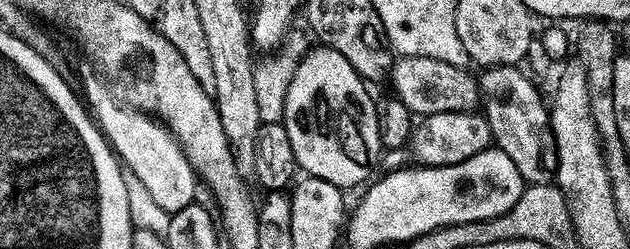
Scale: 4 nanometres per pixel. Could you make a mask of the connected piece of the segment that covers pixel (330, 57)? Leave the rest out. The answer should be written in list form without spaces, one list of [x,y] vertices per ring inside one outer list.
[[[316,46],[300,60],[285,93],[284,117],[281,120],[289,133],[289,145],[293,145],[293,157],[300,172],[312,179],[329,181],[329,185],[337,185],[341,189],[355,187],[370,177],[371,170],[379,163],[381,148],[375,99],[367,92],[367,87],[368,84],[353,69],[353,65],[349,65],[349,61],[345,61],[345,57],[331,47]]]

